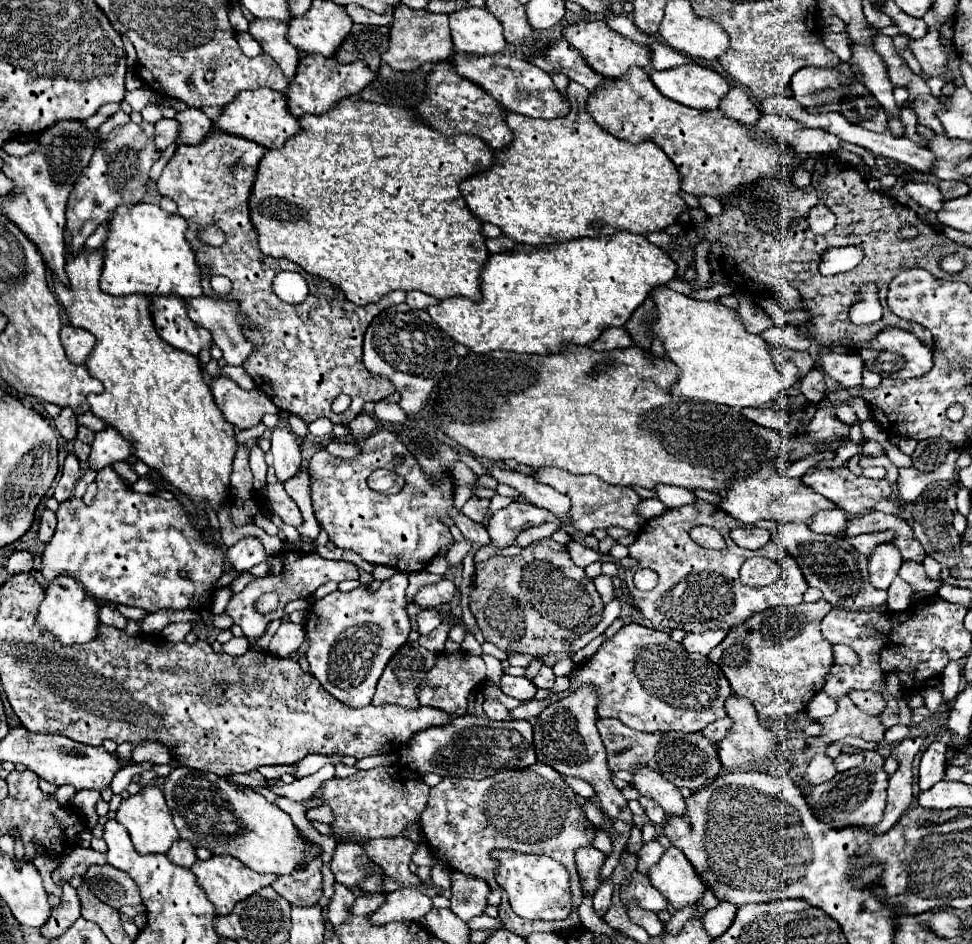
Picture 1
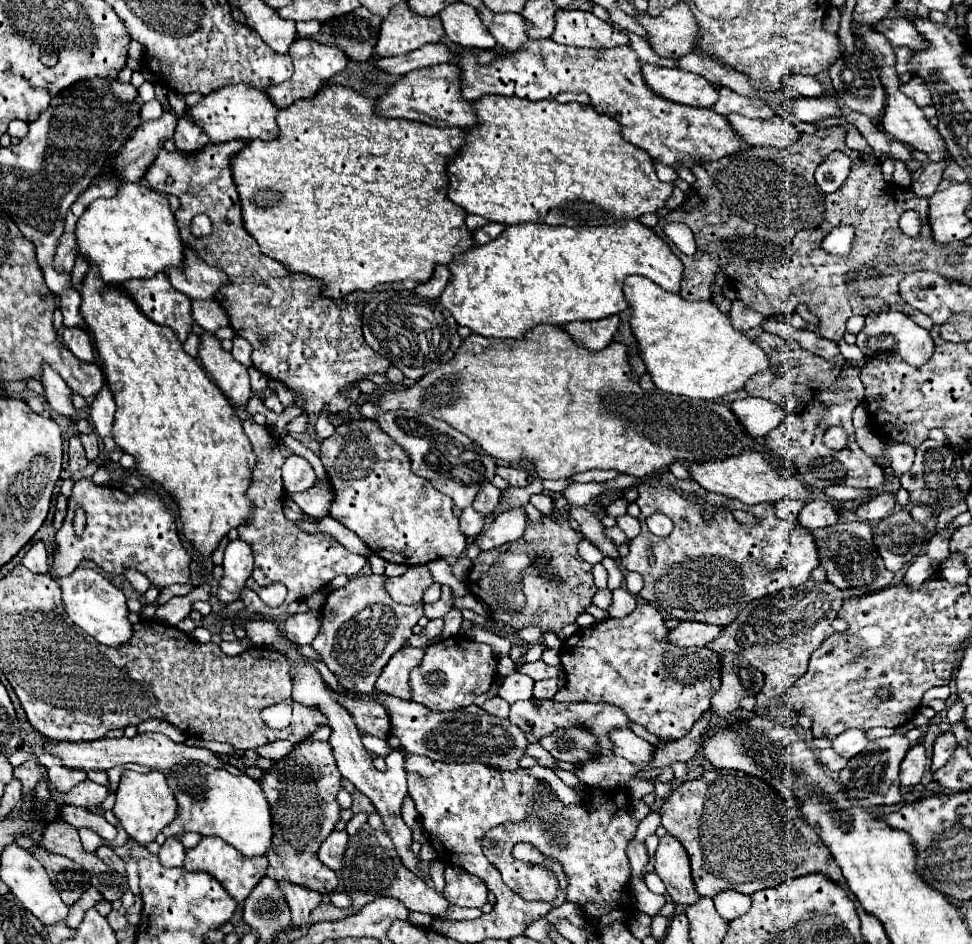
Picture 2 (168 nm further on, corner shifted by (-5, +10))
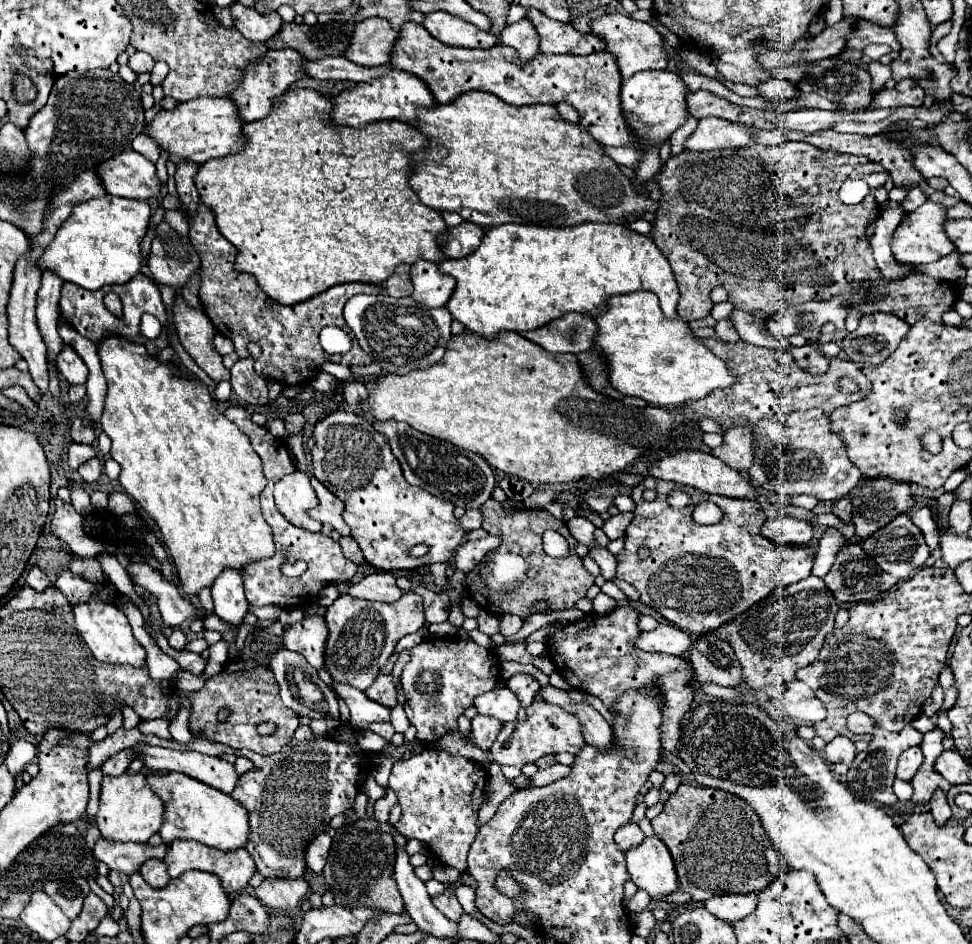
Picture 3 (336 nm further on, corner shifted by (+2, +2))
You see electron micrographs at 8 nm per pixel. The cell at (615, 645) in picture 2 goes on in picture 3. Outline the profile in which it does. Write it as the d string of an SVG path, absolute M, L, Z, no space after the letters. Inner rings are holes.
M620 604L608 616L596 616L590 612L580 622L558 628L556 634L548 638L550 660L554 662L556 672L564 676L564 680L574 690L600 698L612 714L616 714L616 702L626 690L662 692L664 704L660 742L666 752L676 752L678 740L682 736L682 720L694 708L694 668L680 656L648 654L636 648L636 638L640 636L638 618L638 610L634 610L630 604Z

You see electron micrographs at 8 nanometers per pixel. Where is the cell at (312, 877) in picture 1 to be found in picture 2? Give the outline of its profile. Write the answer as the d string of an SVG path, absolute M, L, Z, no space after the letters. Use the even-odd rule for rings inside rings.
M305 738L303 742L295 744L293 750L281 758L275 760L273 766L269 770L265 770L263 780L259 782L263 794L269 798L269 806L271 806L271 820L273 820L273 842L271 842L271 850L267 850L267 860L269 860L269 868L267 868L267 876L273 880L287 880L287 882L297 882L299 886L317 890L321 894L329 894L337 888L337 874L333 870L329 870L325 864L319 862L317 858L317 850L321 846L321 842L333 832L335 824L339 822L339 804L337 804L337 792L343 788L343 776L337 770L337 762L331 750L331 744L327 742L317 742L311 738Z

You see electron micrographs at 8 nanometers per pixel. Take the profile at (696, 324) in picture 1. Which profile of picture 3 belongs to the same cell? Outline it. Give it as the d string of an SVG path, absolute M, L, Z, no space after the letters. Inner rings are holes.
M650 290L628 292L608 300L608 312L596 318L596 322L600 326L596 348L606 356L610 382L622 394L640 396L650 404L672 408L706 398L716 388L728 388L736 382L726 360L712 354L694 336L686 320L678 316L666 318L656 294Z

